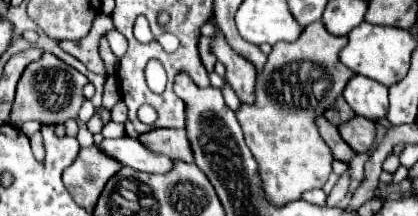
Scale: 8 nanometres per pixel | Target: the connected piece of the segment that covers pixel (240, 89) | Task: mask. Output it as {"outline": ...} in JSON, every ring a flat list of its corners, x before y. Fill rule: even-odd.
{"outline":[[218,31,212,43,212,51,226,65,226,81,236,91,240,103,254,103,254,85,256,85,256,71,254,67,236,55,232,47,228,47,224,35]]}

